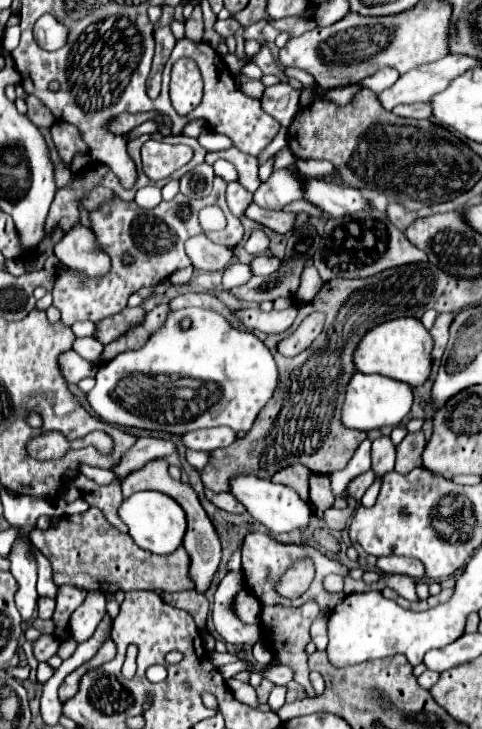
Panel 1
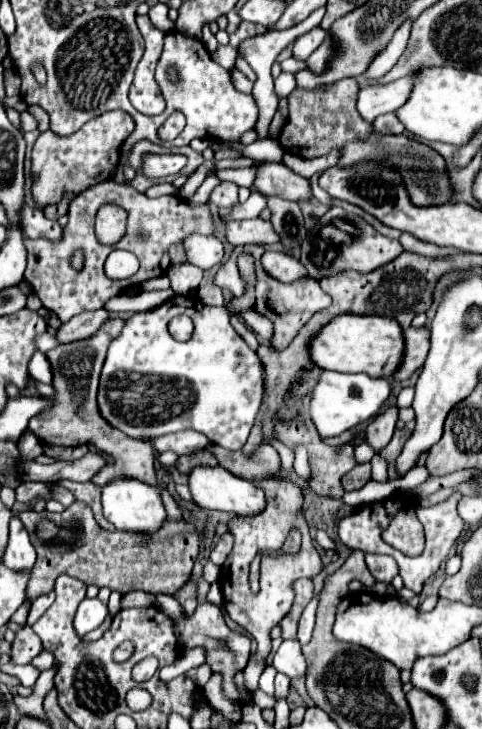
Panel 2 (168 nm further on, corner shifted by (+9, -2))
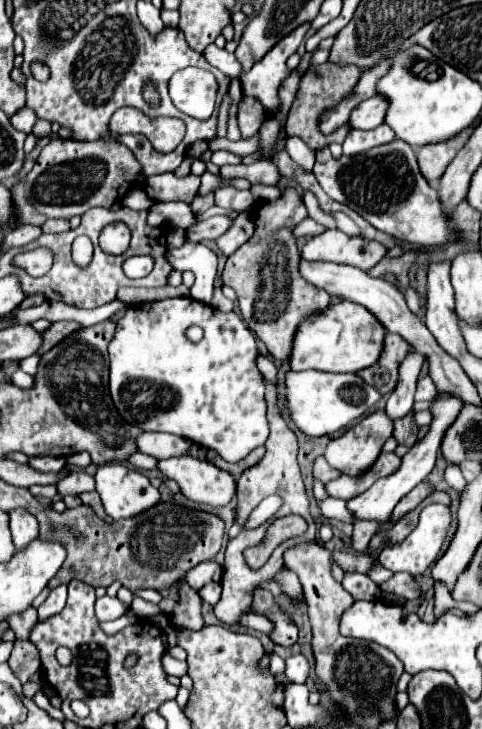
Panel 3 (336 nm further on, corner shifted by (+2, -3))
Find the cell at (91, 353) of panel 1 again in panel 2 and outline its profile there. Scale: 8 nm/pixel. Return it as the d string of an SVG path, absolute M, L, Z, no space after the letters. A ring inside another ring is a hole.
M43 332L41 336L37 336L37 338L35 338L35 346L37 346L37 350L47 352L47 350L51 350L51 348L59 346L59 342L55 342L55 336L53 336L53 334Z

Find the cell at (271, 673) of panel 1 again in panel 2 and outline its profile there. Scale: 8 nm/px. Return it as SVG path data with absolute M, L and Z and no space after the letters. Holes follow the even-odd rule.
M277 674L277 678L275 678L275 698L287 698L289 696L289 688L291 688L291 684L289 684L289 678L285 676L285 674Z

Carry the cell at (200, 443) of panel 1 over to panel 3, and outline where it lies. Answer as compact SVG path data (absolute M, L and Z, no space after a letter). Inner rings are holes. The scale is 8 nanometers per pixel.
M142 433L138 437L138 451L148 453L156 459L186 455L190 447L192 447L190 439L182 439L170 433Z

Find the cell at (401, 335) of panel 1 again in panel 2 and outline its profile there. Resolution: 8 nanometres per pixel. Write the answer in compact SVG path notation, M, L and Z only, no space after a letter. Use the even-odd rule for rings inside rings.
M343 312L327 322L309 344L309 358L321 370L335 372L363 372L371 378L385 378L397 370L397 362L403 354L403 336L401 326L393 318L369 316Z

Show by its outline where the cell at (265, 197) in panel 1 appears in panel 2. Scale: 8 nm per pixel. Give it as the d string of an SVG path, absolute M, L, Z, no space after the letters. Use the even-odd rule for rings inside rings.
M253 192L249 196L249 200L245 204L237 204L235 208L231 208L225 216L221 216L223 222L231 222L231 220L243 220L243 218L257 218L259 212L265 208L265 198L259 192Z

